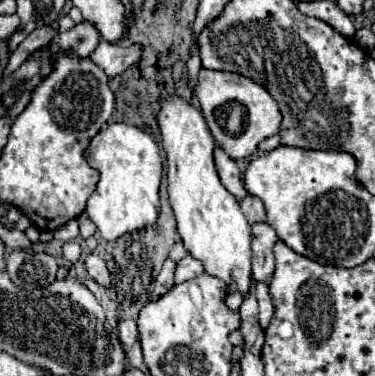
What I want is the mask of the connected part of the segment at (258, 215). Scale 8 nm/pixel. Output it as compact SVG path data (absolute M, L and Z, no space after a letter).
M247 193L243 199L239 199L239 205L241 205L241 211L245 213L245 217L249 219L249 223L265 221L265 207L259 197Z

